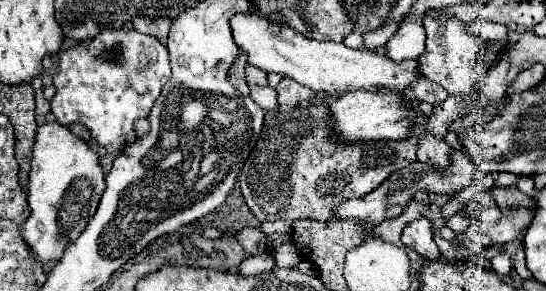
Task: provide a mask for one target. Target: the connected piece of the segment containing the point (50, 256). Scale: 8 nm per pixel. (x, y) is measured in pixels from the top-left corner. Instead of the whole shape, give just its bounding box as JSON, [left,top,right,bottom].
[22,122,106,268]

